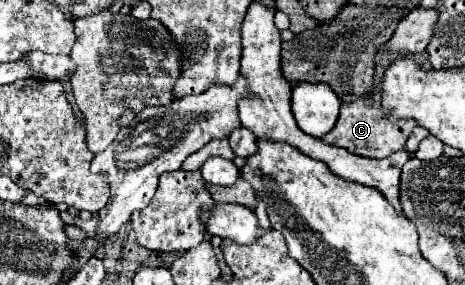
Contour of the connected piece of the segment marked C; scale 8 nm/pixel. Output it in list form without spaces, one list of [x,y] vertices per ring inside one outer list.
[[[372,95],[372,99],[354,99],[352,103],[342,103],[336,125],[322,139],[330,145],[348,149],[350,153],[382,159],[382,157],[388,157],[392,153],[404,149],[406,139],[414,127],[416,127],[416,123],[412,123],[412,119],[400,121],[400,123],[388,121],[384,115],[384,109],[380,107],[380,95]]]

